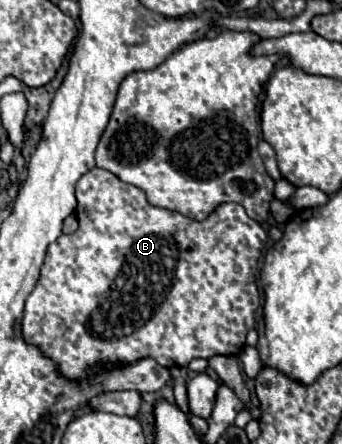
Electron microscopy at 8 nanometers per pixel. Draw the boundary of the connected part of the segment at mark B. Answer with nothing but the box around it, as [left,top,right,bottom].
[23,168,267,380]

